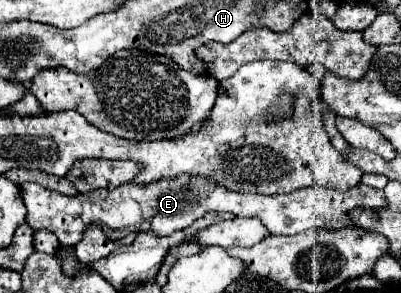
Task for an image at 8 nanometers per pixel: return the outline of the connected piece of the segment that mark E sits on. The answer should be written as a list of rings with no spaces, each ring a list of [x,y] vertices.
[[[176,175],[172,179],[160,179],[148,185],[124,183],[116,189],[94,189],[88,193],[78,193],[74,197],[44,189],[38,183],[24,183],[22,199],[28,209],[26,223],[32,229],[54,231],[62,247],[74,247],[80,243],[84,229],[88,225],[98,225],[102,229],[114,231],[152,231],[158,237],[170,235],[190,227],[196,219],[212,211],[234,213],[236,217],[258,217],[270,233],[274,235],[296,235],[306,229],[340,229],[350,225],[348,211],[354,207],[384,207],[384,191],[356,185],[348,191],[336,191],[322,185],[310,185],[284,195],[258,195],[258,193],[238,193],[218,185],[212,179],[200,175]]]

